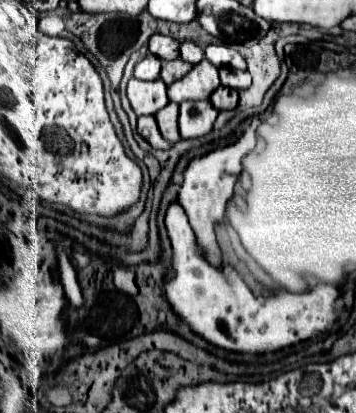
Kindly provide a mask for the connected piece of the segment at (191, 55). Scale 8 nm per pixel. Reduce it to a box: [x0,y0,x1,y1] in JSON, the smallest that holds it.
[181,41,205,65]

